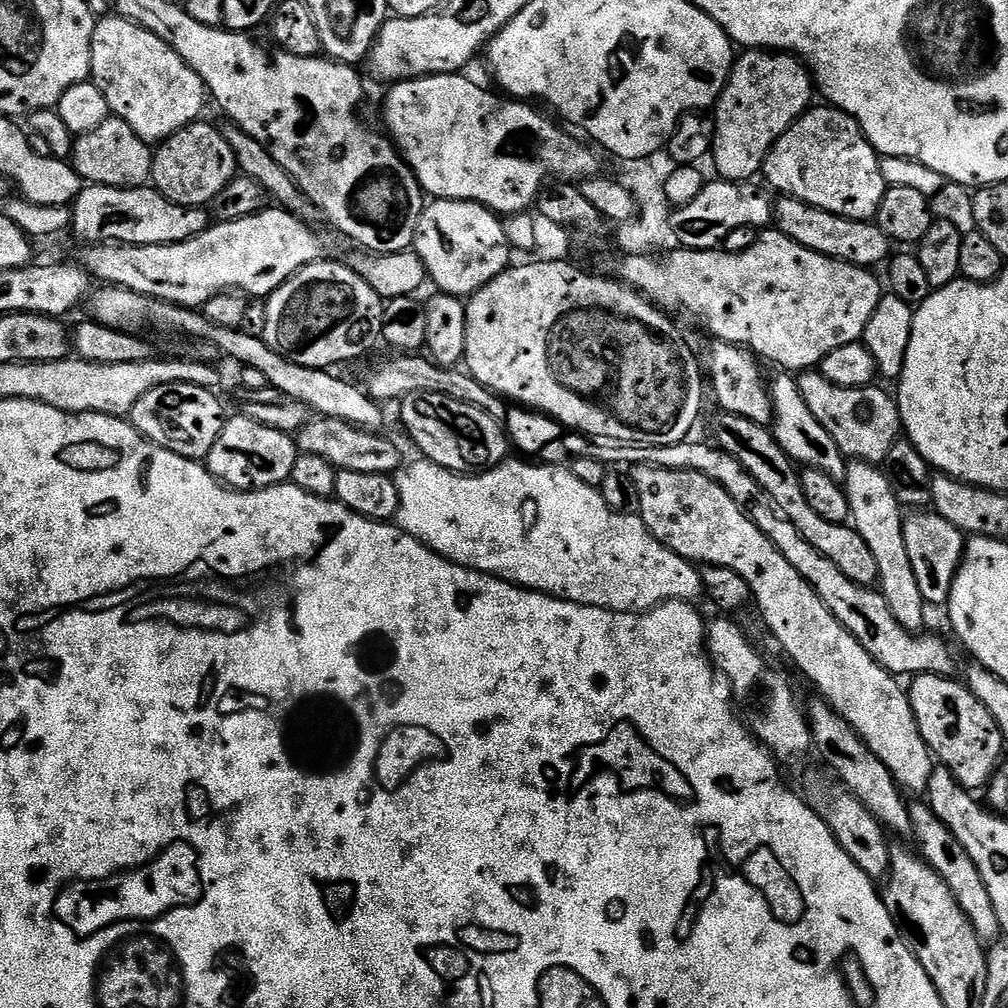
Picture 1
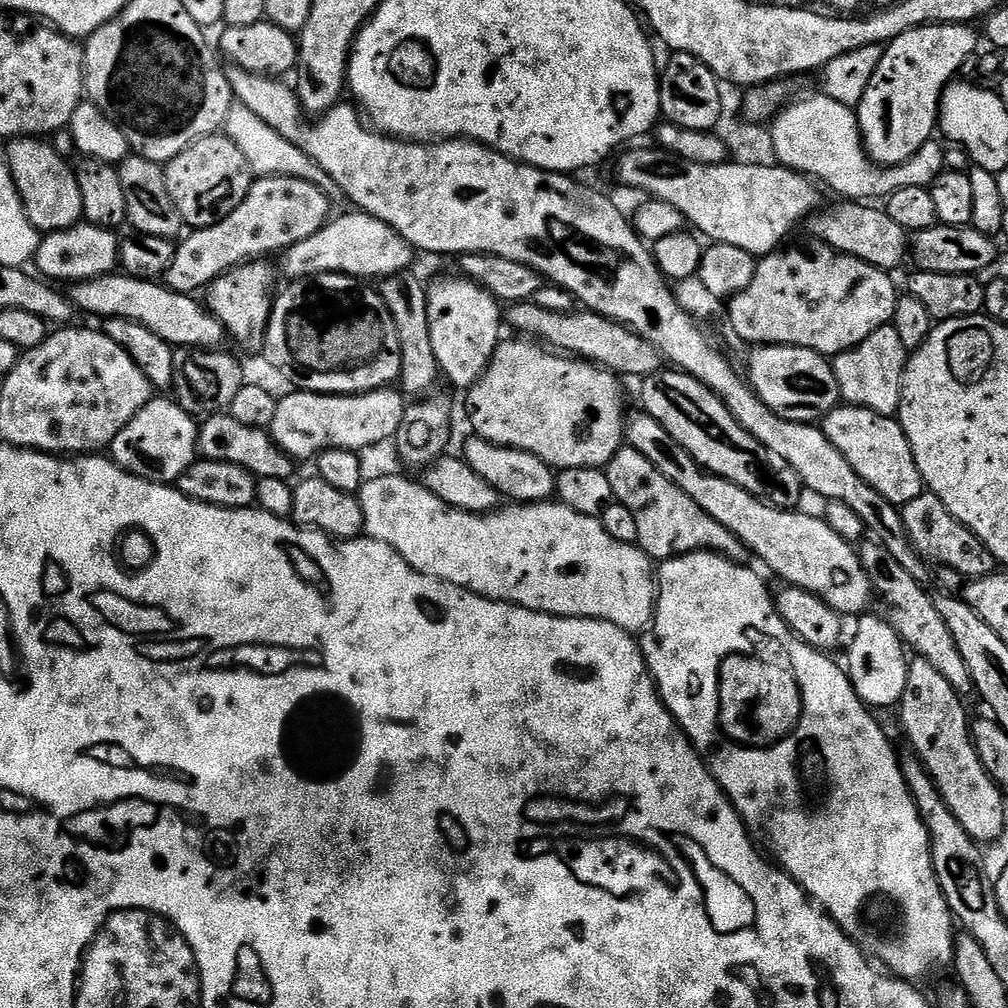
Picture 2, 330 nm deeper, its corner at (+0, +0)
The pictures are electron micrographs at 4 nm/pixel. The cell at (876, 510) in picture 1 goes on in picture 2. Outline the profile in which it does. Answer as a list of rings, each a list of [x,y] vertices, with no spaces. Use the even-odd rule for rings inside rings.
[[[919,658],[909,659],[906,690],[898,705],[904,736],[912,743],[912,748],[916,751],[913,753],[922,761],[925,770],[931,774],[932,781],[936,783],[946,806],[950,806],[954,818],[958,818],[958,822],[966,830],[966,834],[977,842],[996,842],[1006,827],[1006,821],[1004,821],[1006,796],[992,781],[990,774],[978,758],[972,741],[970,715],[968,716],[968,712],[960,700],[963,700],[961,693],[956,692],[954,686],[950,686],[950,682],[946,682],[946,678],[942,678],[942,674],[938,674],[938,670],[934,670],[934,666],[930,666],[930,662]]]

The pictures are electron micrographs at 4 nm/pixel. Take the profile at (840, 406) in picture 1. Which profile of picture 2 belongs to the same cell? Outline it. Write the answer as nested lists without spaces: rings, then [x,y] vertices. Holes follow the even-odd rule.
[[[852,404],[837,406],[824,417],[822,427],[826,438],[854,466],[854,470],[878,494],[885,496],[889,502],[903,506],[914,502],[926,490],[926,485],[918,466],[912,457],[912,447],[902,430],[899,419],[883,416],[869,408],[856,408]]]

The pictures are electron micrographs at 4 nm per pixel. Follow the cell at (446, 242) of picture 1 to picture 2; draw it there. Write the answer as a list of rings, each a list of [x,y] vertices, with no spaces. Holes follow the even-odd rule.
[[[459,274],[444,276],[433,284],[429,283],[427,290],[430,343],[434,346],[434,358],[443,379],[448,379],[461,390],[473,388],[488,368],[490,358],[501,342],[501,305],[487,290]]]

